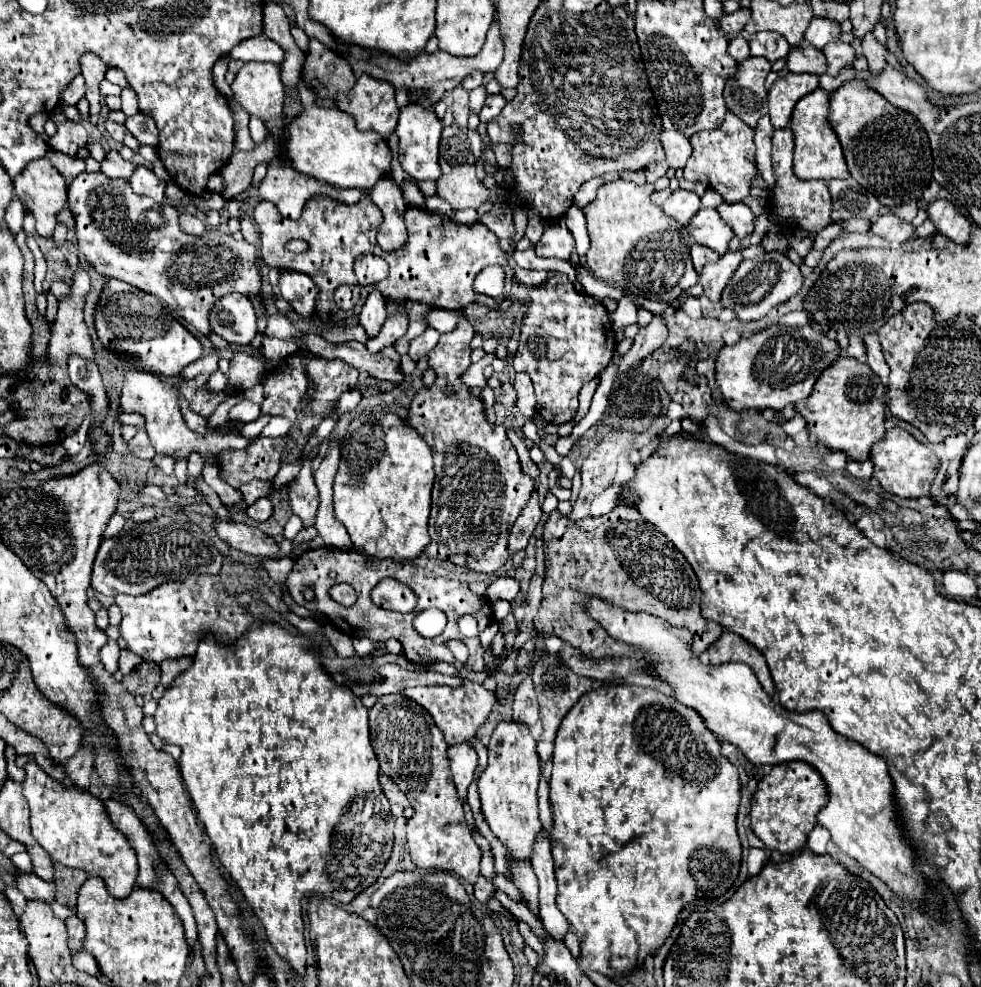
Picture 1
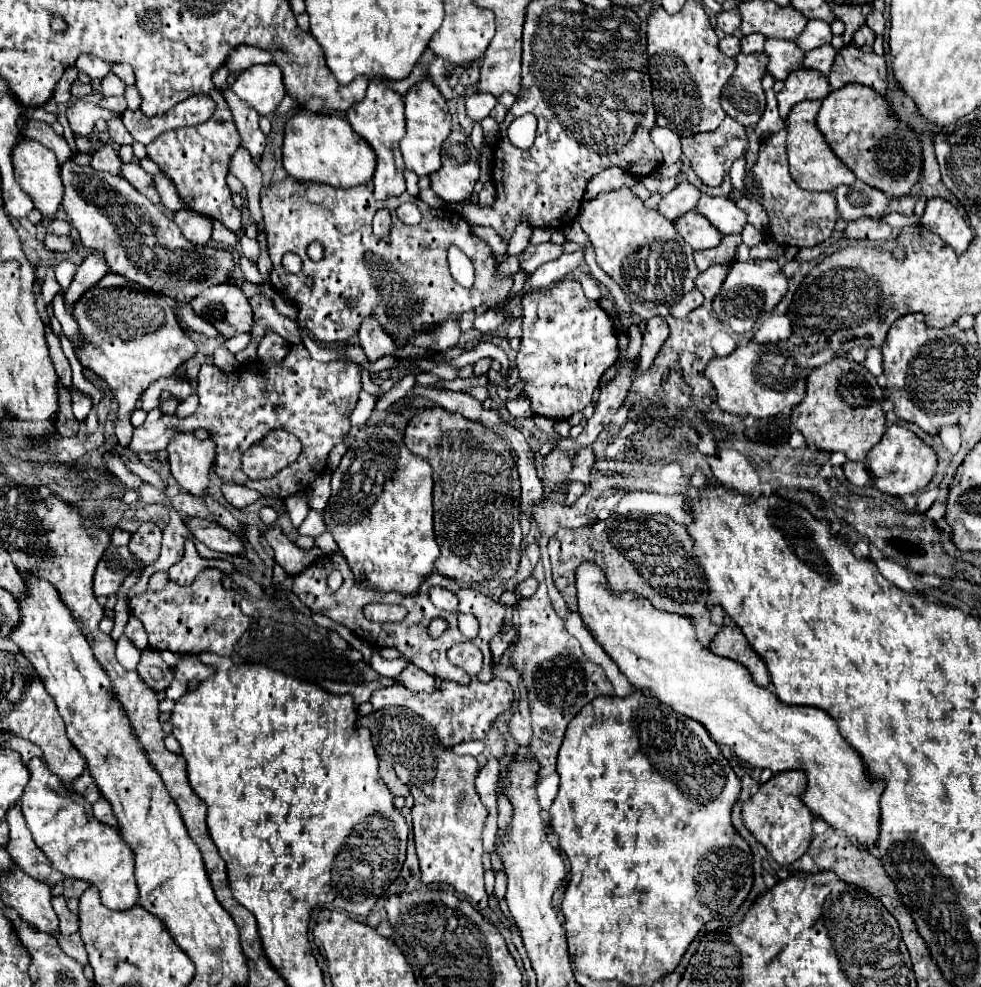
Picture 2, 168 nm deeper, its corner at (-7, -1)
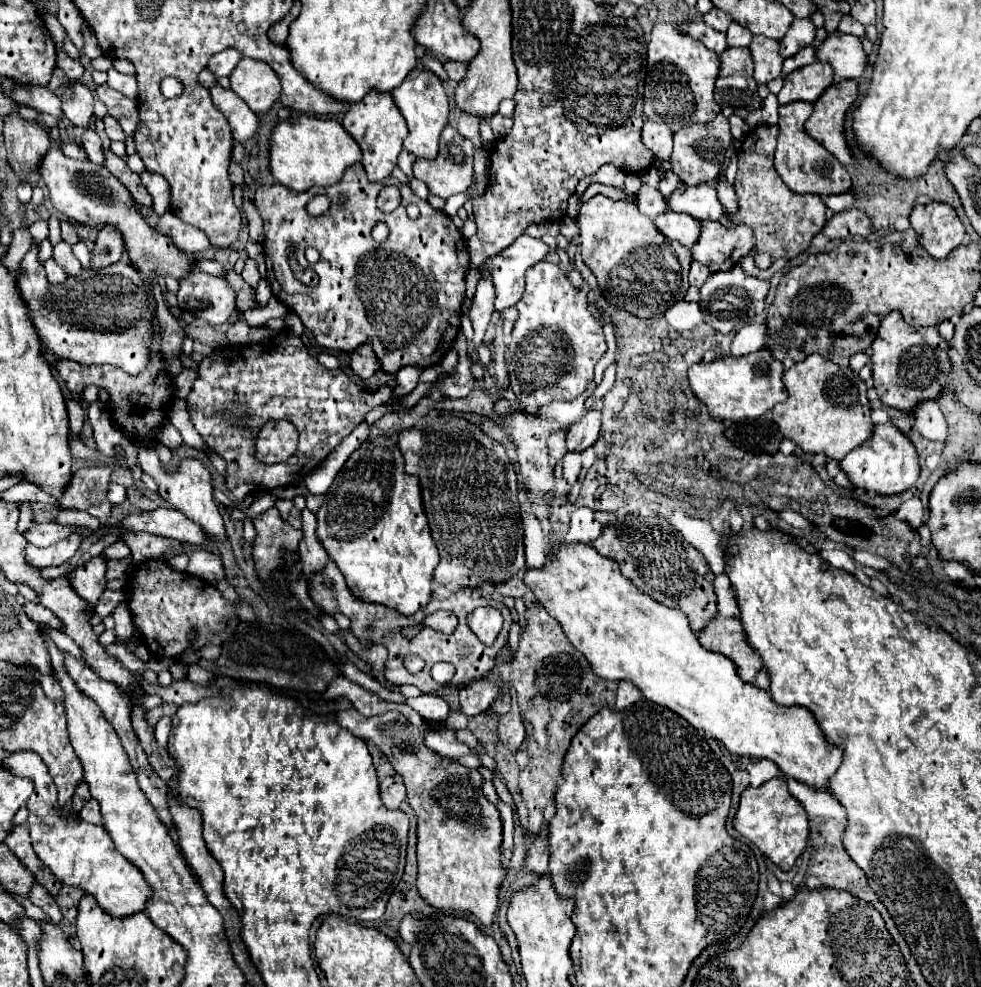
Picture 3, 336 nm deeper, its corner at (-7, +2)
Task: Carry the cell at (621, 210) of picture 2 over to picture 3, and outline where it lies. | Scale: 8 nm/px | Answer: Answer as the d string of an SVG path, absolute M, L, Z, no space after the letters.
M603 194L593 196L579 210L579 230L583 262L595 274L597 284L611 306L627 310L637 318L655 318L683 300L689 288L687 272L691 250L657 234L653 220L645 218L633 202L611 200Z

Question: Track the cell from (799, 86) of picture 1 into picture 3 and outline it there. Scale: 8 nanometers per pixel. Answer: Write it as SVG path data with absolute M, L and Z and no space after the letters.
M813 62L793 74L785 76L785 84L777 94L779 104L789 104L795 100L815 102L825 88L833 84L833 68L825 62Z

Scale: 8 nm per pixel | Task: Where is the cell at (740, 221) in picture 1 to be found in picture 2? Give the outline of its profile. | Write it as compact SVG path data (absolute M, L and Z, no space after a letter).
M703 195L697 211L705 215L721 233L731 235L731 233L741 233L743 227L747 225L747 213L735 207L735 201L727 197L713 197L713 195Z

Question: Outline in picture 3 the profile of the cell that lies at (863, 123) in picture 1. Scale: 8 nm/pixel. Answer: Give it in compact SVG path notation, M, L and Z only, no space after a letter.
M843 80L831 84L815 102L813 114L805 122L805 132L827 148L843 166L853 164L851 150L847 148L843 136L843 118L847 108L857 98L857 84L853 80Z

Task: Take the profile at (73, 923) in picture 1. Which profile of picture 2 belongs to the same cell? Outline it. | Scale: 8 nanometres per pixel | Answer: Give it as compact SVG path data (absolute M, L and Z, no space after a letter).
M53 897L53 907L55 907L55 913L59 917L59 925L61 925L61 933L63 935L73 935L79 931L79 917L73 915L67 905L65 905L65 899L63 897Z

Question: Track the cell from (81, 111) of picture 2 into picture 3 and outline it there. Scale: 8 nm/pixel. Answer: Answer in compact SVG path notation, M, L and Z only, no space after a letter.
M79 80L67 82L63 86L63 92L67 92L61 94L63 114L71 120L73 126L87 128L93 122L93 102L95 102L93 92L87 86L83 86Z

